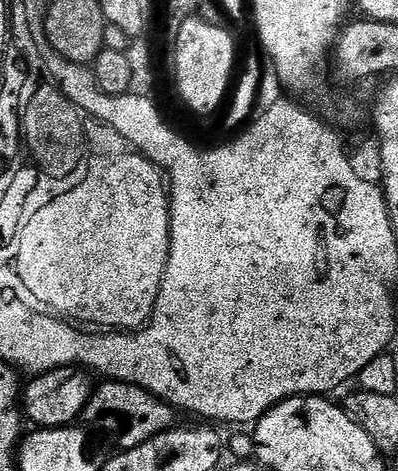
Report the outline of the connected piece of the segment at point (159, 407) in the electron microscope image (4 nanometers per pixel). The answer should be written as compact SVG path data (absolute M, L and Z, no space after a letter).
M107 380L100 388L98 385L92 391L81 420L88 429L96 428L99 432L108 432L109 435L115 436L116 442L120 444L118 447L126 450L136 448L149 438L176 427L175 416L176 409L160 400L158 396L154 396L149 390L120 380Z

